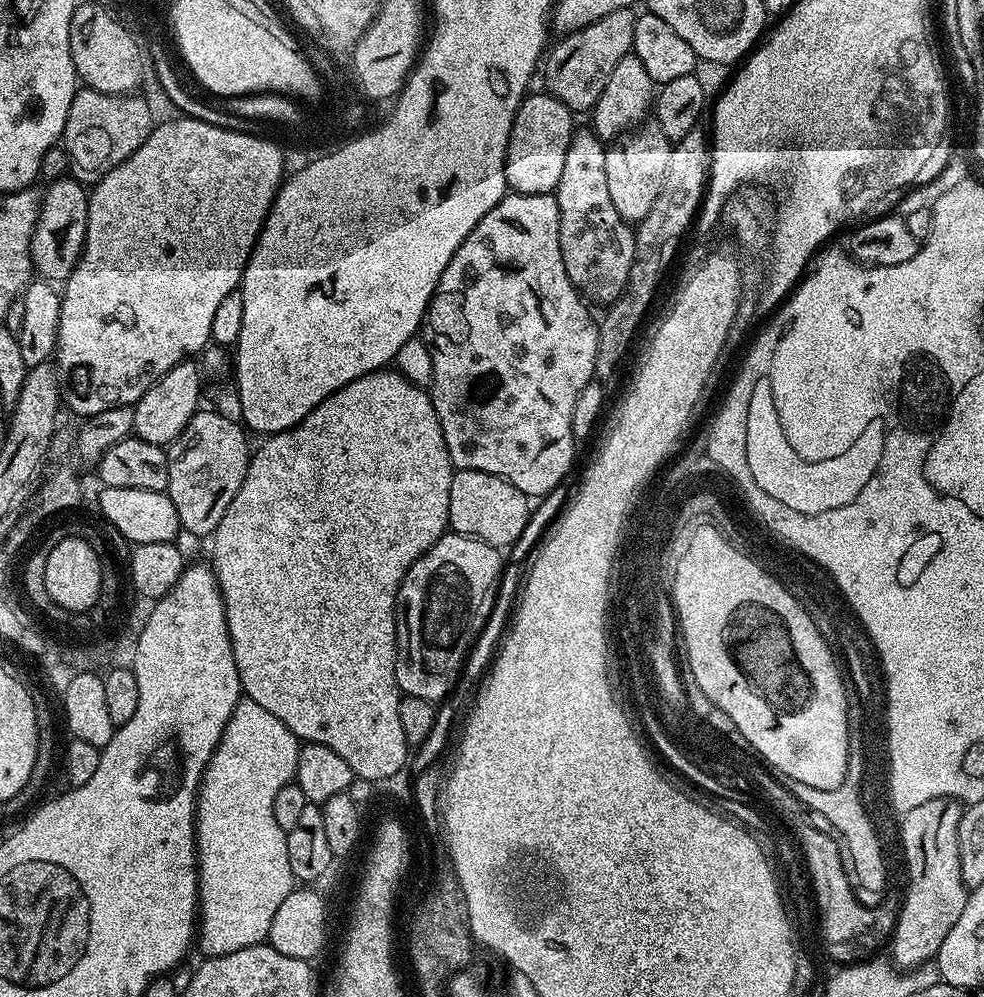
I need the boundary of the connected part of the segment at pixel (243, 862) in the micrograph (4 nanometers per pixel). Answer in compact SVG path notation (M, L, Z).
M241 698L234 706L234 714L230 714L230 722L226 722L222 738L206 766L203 778L200 779L200 795L196 801L196 863L200 870L200 907L198 912L202 917L198 924L198 948L204 951L205 957L234 954L234 950L246 950L255 944L265 943L270 934L270 922L274 922L274 913L278 910L278 906L282 906L286 894L294 891L290 857L286 855L286 834L280 829L278 822L274 822L274 797L278 795L278 790L282 790L282 786L295 781L300 745L301 741L297 740L285 724L278 722L278 718L274 718L274 714L270 714L270 710L258 706L258 702Z

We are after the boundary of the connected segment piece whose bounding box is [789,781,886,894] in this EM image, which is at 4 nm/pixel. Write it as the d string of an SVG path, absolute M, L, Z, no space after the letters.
M796 781L789 792L792 792L796 801L805 809L825 815L837 828L838 836L846 843L854 858L858 879L856 886L861 890L870 890L873 894L881 893L879 891L886 884L886 862L874 824L862 804L859 783L855 783L852 788L843 788L839 785L832 791L822 791L814 786L806 786L806 782Z

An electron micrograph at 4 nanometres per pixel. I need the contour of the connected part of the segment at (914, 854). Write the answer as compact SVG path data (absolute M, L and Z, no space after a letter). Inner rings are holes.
M931 800L903 813L900 844L908 863L908 893L902 896L902 907L896 917L894 935L890 940L891 959L895 967L909 970L931 961L946 942L946 934L966 910L968 893L962 878L958 854L958 826L962 804L959 800Z

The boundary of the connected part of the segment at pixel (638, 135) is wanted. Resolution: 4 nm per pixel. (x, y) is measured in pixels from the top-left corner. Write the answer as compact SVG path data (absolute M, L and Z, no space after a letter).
M652 122L625 132L607 145L606 186L610 189L610 202L614 202L614 210L618 210L621 218L639 222L646 218L646 214L650 214L650 206L654 206L654 198L658 198L658 190L662 190L662 178L666 178L666 166L670 162L672 146L673 141L668 140L666 134L662 134L662 130Z

